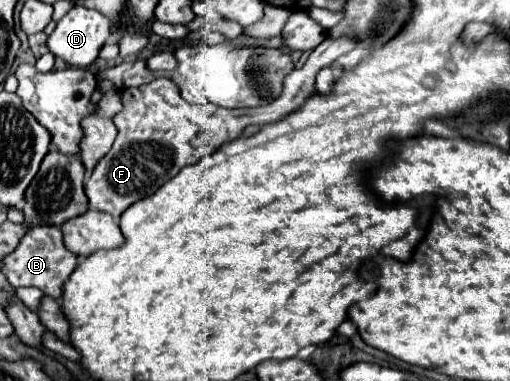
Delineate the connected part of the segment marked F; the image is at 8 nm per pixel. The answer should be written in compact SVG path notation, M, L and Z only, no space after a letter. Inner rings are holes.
M327 35L325 41L309 55L309 59L305 61L305 65L301 69L295 69L293 73L289 73L285 77L285 87L283 87L281 97L275 99L273 103L265 105L265 107L225 109L225 107L217 107L217 105L211 105L211 103L193 105L193 103L187 103L181 97L177 85L171 79L165 79L165 77L163 79L155 79L155 81L151 81L147 85L141 85L141 87L135 87L135 89L133 87L123 89L123 97L121 97L123 111L113 117L113 123L115 123L119 135L117 135L111 151L97 163L97 167L91 173L91 179L85 185L85 195L89 195L89 207L91 209L97 209L97 211L105 211L105 213L113 215L115 219L119 219L121 213L127 207L131 207L139 199L145 199L145 197L153 195L165 181L169 181L171 177L175 177L185 165L197 163L201 157L217 151L217 147L221 147L221 143L227 143L227 141L237 139L247 125L259 125L259 127L263 127L263 125L273 123L273 121L279 121L285 115L289 115L295 109L299 109L315 93L315 75L317 75L317 71L323 69L323 67L331 67L337 57L347 55L357 45L359 45L359 39L353 39L353 35L343 35L341 39L333 39L331 35ZM199 135L205 135L205 145L199 145L197 147L195 145L195 139Z

